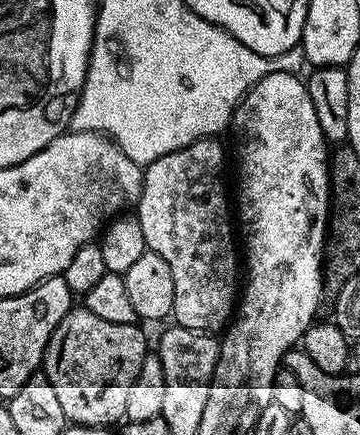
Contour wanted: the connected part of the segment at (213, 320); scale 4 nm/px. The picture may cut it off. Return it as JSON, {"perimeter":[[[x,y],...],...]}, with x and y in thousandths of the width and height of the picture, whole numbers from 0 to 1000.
{"perimeter":[[[603,315],[558,317],[522,331],[522,340],[419,372],[400,391],[394,448],[378,476],[406,570],[444,586],[467,616],[478,616],[481,738],[550,768],[586,772],[631,756],[667,676],[667,575],[647,566],[656,520],[644,508],[644,455],[628,448],[628,345],[606,324]]]}

